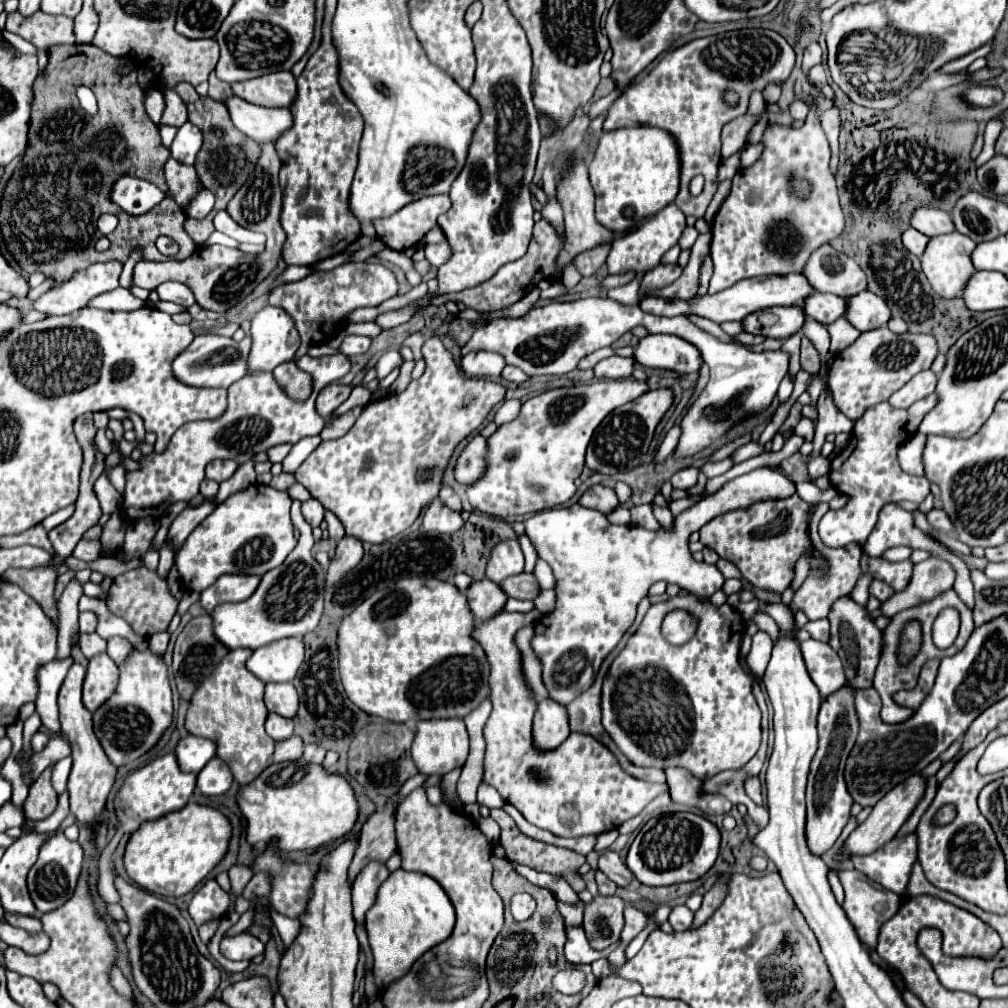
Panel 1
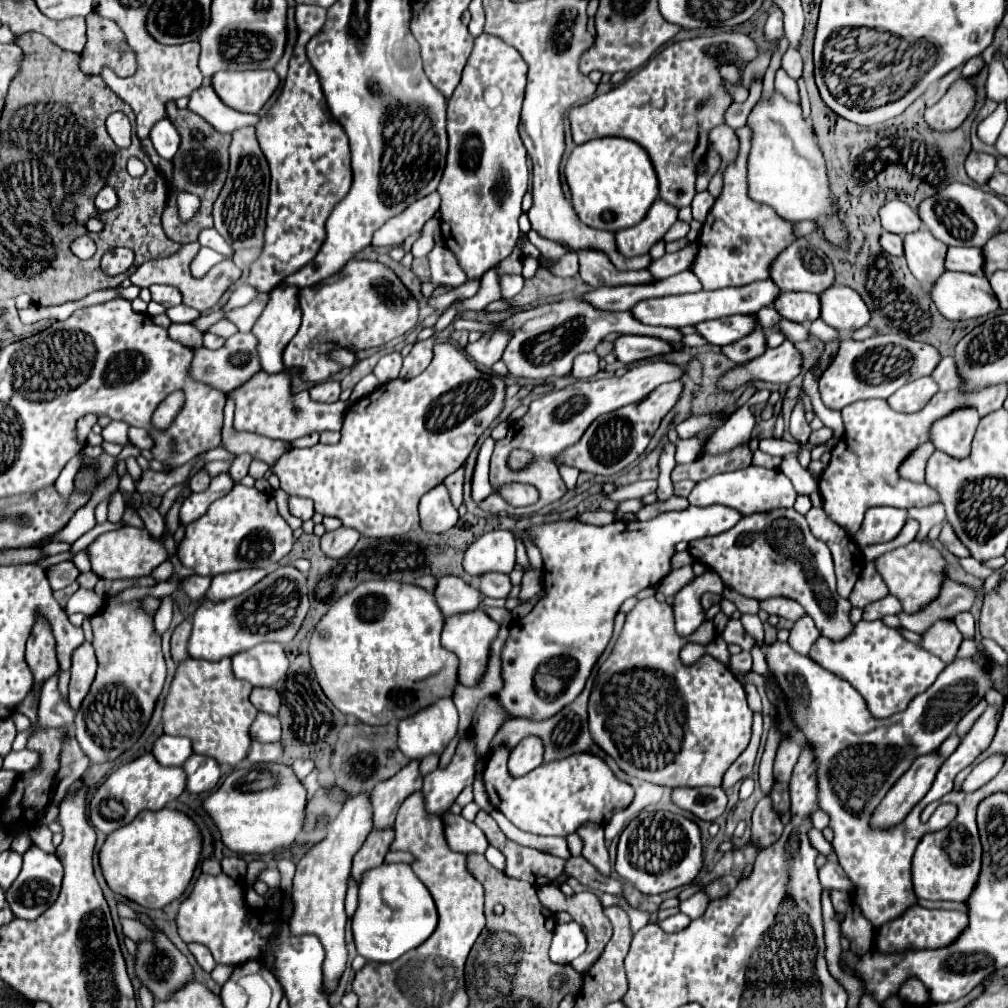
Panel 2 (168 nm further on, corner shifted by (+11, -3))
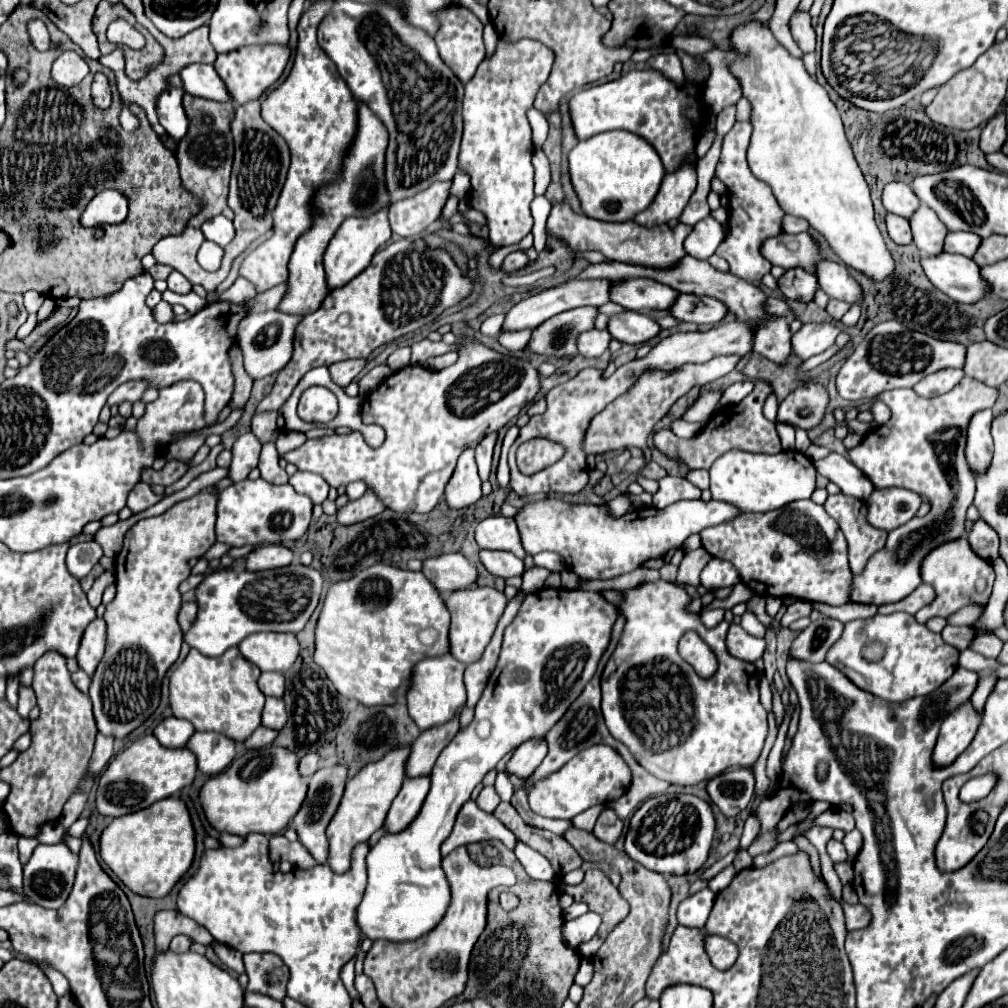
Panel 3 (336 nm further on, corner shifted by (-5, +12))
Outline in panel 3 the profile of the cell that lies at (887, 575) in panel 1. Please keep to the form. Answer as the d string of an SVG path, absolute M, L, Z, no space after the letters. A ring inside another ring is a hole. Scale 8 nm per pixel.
M960 538L960 540L954 540L954 542L946 542L942 546L934 548L922 562L922 580L936 590L936 600L932 604L924 606L922 610L918 610L914 614L914 618L920 624L926 624L926 620L930 620L934 616L948 618L950 614L958 612L966 604L986 606L988 598L992 594L994 578L996 576L994 576L992 564L988 560L982 560L980 556L976 556L966 538Z

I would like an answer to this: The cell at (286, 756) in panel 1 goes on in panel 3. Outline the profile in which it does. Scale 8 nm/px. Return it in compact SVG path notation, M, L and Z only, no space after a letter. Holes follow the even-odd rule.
M258 726L246 740L244 740L244 746L246 748L264 748L264 746L270 746L276 738L276 730L272 728L266 728L266 726Z

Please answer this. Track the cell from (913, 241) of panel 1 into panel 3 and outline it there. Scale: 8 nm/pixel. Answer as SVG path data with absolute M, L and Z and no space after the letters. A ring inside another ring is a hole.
M886 214L886 228L890 238L896 244L910 244L912 242L912 234L910 234L910 224L906 218L896 216L896 214Z

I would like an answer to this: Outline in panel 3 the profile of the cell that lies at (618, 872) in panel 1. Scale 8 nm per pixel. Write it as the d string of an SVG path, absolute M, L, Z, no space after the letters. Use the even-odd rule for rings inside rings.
M604 810L600 814L600 818L596 820L596 826L592 832L598 836L598 840L602 840L606 844L614 844L622 834L622 820L614 812Z

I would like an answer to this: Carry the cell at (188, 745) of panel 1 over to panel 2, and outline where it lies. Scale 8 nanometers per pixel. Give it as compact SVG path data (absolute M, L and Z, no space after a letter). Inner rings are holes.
M162 735L160 739L156 739L152 753L164 767L182 767L194 751L192 751L190 739Z

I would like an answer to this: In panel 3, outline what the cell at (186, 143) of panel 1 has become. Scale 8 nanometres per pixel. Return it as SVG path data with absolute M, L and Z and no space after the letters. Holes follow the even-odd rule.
M168 88L156 100L158 120L166 128L166 132L176 140L182 140L188 130L188 118L182 108L182 96L182 88Z

